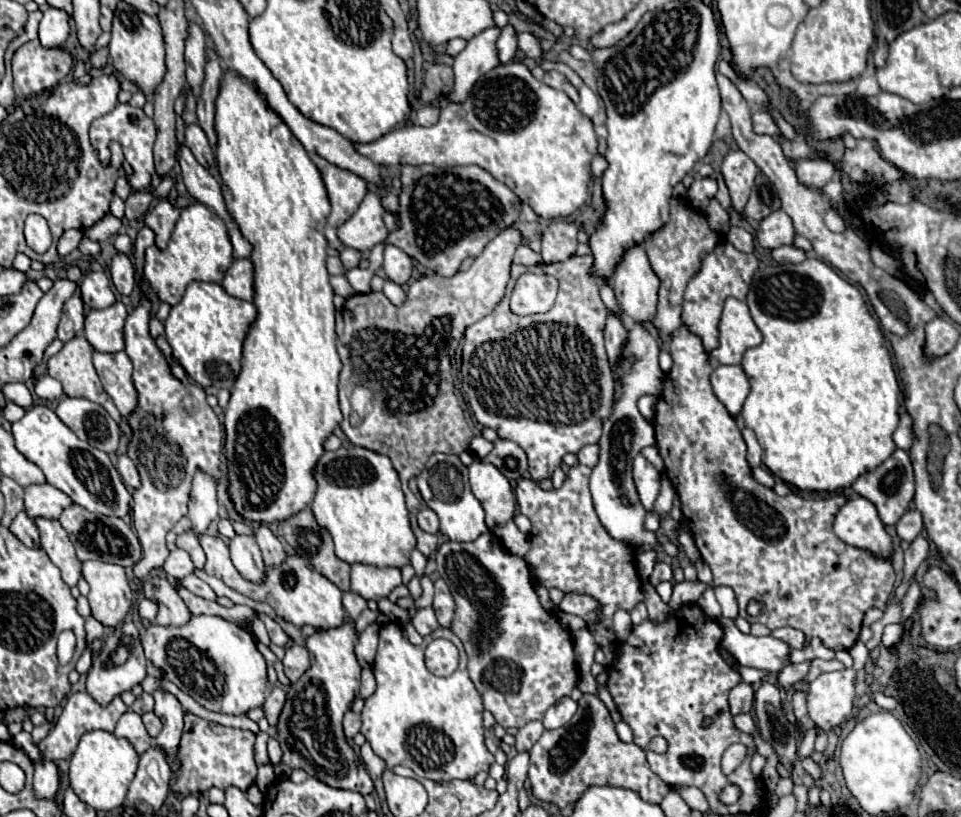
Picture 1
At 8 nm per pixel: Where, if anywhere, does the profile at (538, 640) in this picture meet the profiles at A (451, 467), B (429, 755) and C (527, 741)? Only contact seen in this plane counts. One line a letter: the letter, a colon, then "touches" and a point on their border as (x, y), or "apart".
A: touches (468, 541)
B: touches (467, 667)
C: touches (528, 722)

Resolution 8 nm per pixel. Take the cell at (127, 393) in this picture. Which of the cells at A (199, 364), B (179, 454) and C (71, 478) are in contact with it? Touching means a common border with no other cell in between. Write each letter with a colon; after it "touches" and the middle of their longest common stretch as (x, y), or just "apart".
A: apart
B: touches (132, 382)
C: apart

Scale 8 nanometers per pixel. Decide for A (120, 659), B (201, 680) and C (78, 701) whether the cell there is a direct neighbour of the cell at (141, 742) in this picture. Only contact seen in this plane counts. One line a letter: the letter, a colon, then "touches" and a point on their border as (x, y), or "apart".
A: apart
B: apart
C: touches (119, 719)

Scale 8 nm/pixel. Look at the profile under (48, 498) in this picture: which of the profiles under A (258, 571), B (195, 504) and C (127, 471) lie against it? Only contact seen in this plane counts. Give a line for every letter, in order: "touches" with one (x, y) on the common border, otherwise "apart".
A: apart
B: apart
C: apart

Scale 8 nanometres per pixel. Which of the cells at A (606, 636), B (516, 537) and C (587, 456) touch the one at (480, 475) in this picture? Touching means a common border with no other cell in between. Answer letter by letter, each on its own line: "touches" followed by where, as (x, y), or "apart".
A: touches (515, 500)
B: touches (502, 525)
C: apart

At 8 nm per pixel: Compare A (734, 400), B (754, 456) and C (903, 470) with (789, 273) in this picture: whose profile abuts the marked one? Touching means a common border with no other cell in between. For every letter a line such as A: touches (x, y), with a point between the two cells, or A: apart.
A: touches (749, 384)
B: touches (757, 442)
C: touches (874, 469)

